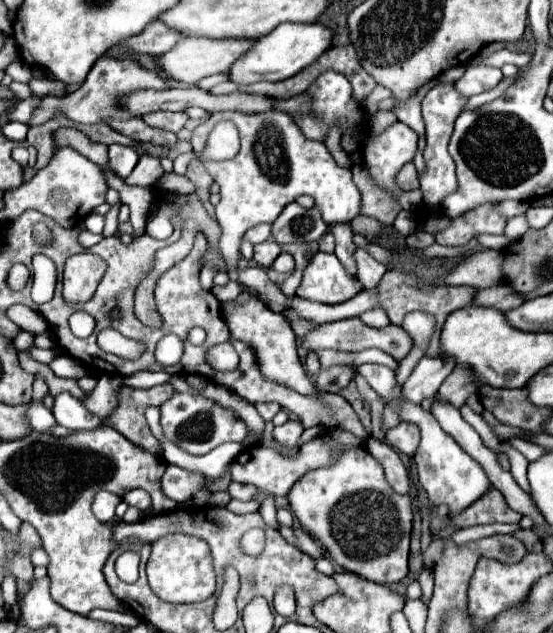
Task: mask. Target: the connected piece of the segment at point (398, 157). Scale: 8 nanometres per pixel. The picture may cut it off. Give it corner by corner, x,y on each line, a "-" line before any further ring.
397,121
395,125
391,125
391,127
389,127
383,135
379,135
379,137
367,135
367,137
363,139
361,149
363,149
363,163
369,167
371,175
375,177
375,181
377,181
381,187
387,187
387,189
397,197
397,201
401,203
403,209
411,211
411,209
415,209
417,205
422,205
423,197
420,189
401,191
401,189
395,185
395,175
397,175
397,171
399,171
405,163
409,163
409,161
413,159
415,151
417,151
417,133
415,133
409,125

